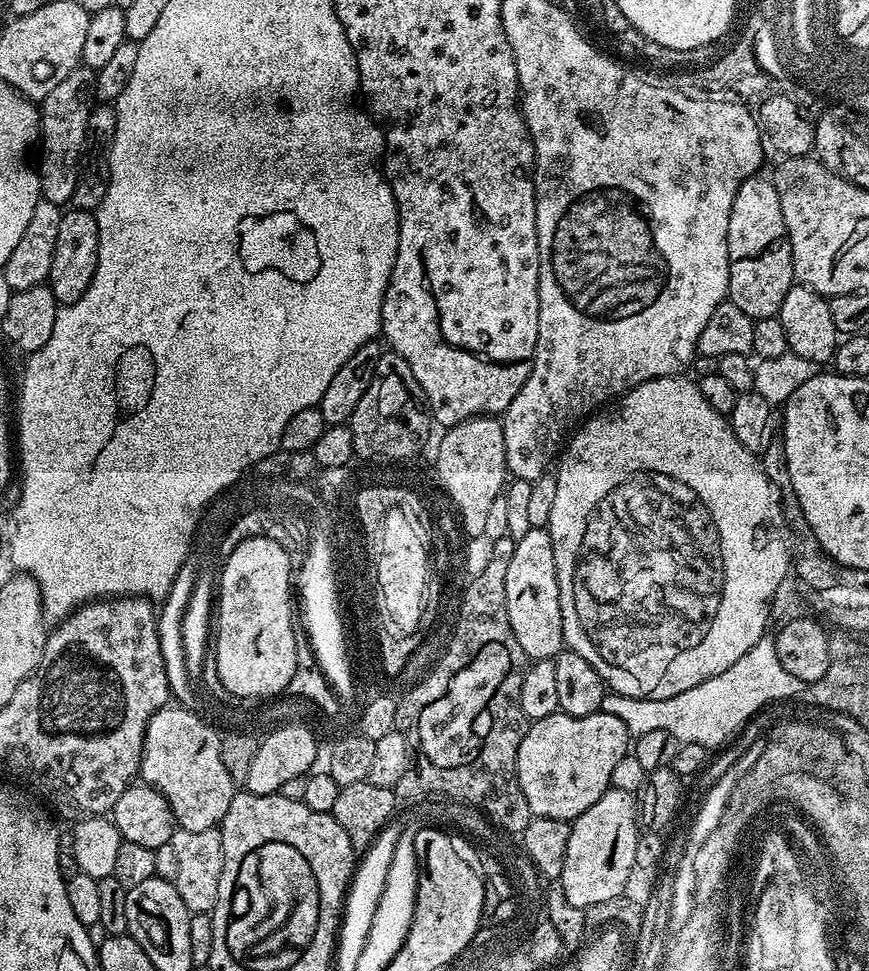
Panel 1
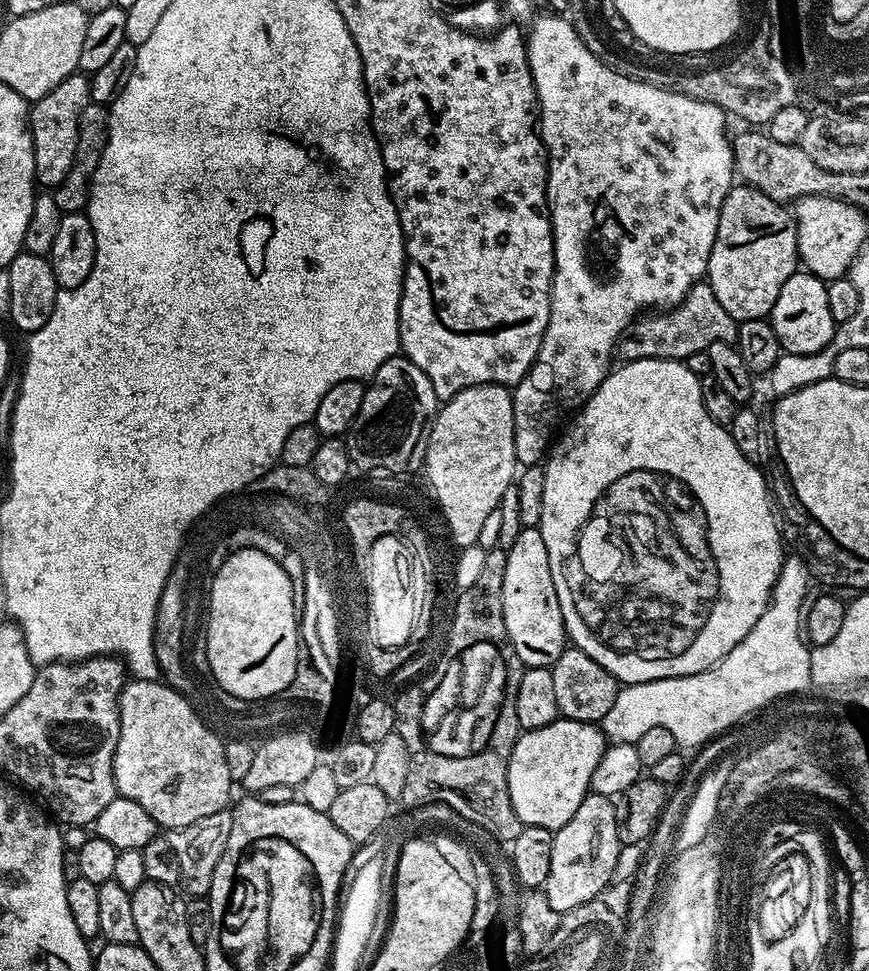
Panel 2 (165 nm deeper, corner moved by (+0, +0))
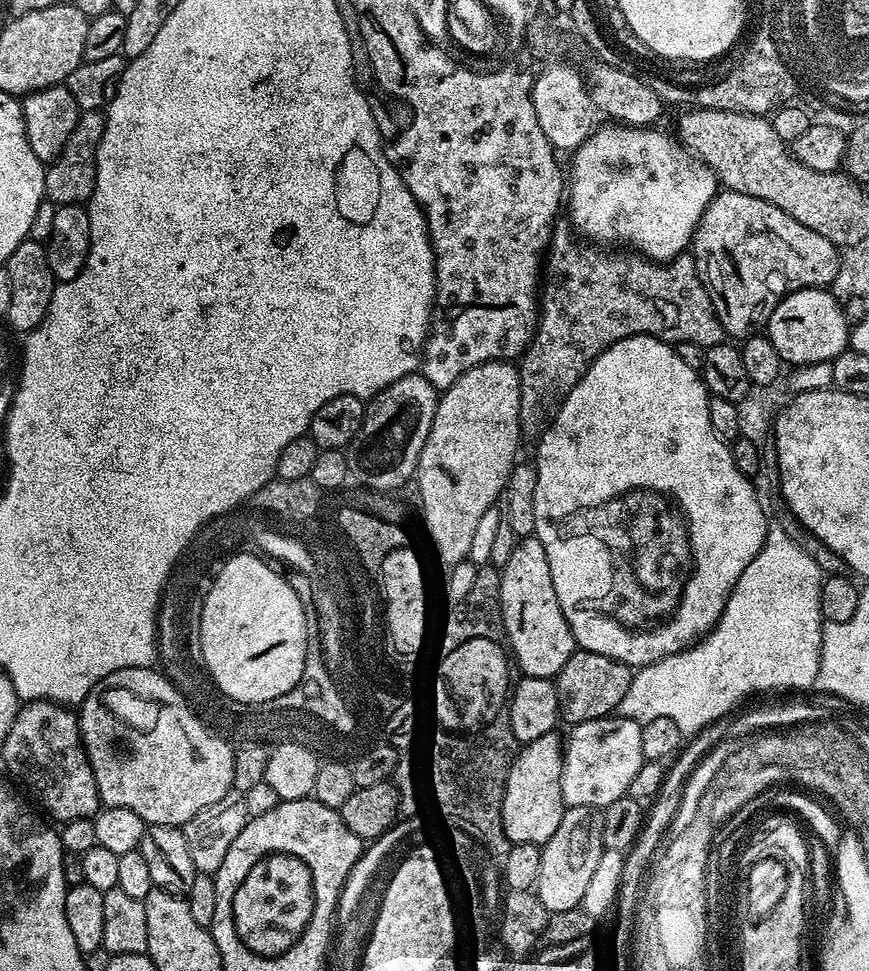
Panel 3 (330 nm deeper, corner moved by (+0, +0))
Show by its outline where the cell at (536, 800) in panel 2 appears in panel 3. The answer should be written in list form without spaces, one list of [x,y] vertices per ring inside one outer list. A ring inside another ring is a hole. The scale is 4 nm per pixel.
[[[555,730],[525,743],[509,772],[504,802],[504,832],[513,845],[532,843],[543,846],[562,822],[566,811],[562,794],[566,744],[559,734]]]

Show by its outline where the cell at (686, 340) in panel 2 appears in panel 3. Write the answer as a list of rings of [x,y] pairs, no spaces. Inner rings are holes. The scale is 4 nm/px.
[[[557,227],[542,264],[542,291],[538,296],[536,333],[518,360],[521,433],[525,437],[539,438],[548,427],[550,417],[560,401],[584,377],[588,367],[611,344],[617,344],[632,335],[652,336],[655,340],[673,346],[692,342],[704,349],[725,343],[724,327],[722,322],[718,322],[718,314],[712,305],[712,294],[702,279],[695,255],[681,254],[667,262],[653,262],[632,250],[609,250],[604,246],[581,242],[571,227]]]

